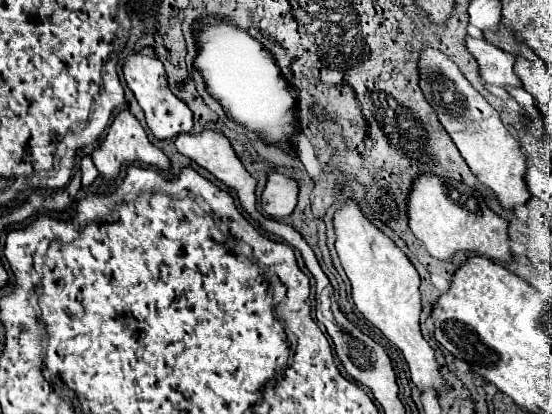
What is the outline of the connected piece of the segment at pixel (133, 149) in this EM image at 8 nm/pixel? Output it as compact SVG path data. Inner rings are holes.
M122 110L122 112L114 118L112 126L108 128L106 138L104 138L104 140L100 142L100 146L94 150L92 162L94 162L94 166L98 168L98 172L100 172L100 176L104 178L104 182L108 182L108 184L120 174L122 164L134 164L134 162L142 162L142 164L148 164L148 166L156 166L158 170L162 170L162 172L166 172L166 174L172 176L172 162L170 162L170 158L168 158L160 148L156 148L156 146L148 140L148 136L146 136L142 124L140 124L128 110Z

